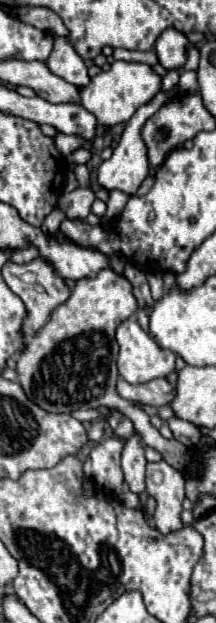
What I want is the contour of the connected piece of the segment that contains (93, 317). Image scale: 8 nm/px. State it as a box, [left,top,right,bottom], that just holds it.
[16,269,190,471]

